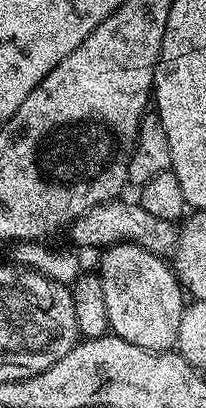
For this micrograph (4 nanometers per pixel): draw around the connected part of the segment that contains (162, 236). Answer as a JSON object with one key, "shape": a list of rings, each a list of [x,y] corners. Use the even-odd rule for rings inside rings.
{"shape":[[[124,199],[107,201],[93,207],[90,214],[80,217],[70,226],[73,242],[76,246],[84,245],[87,249],[102,250],[109,245],[116,245],[120,242],[129,242],[140,245],[145,251],[167,255],[174,250],[178,242],[178,228],[174,222],[160,219],[157,215],[141,207],[137,201],[127,203]],[[79,244],[79,245],[78,245]]]}

